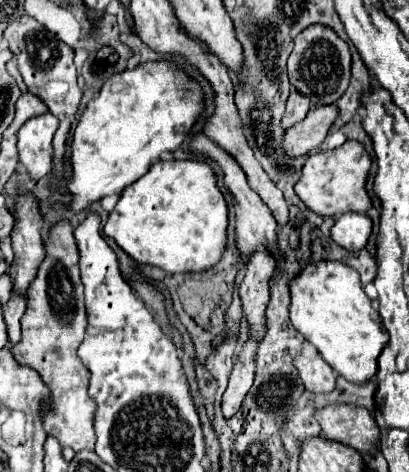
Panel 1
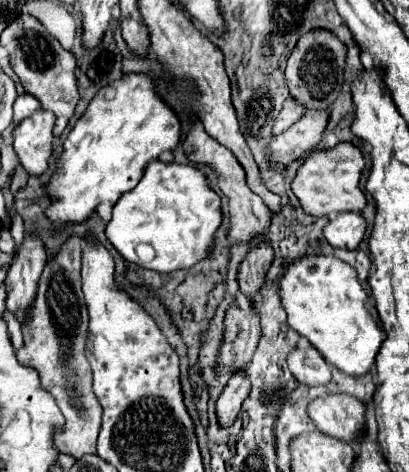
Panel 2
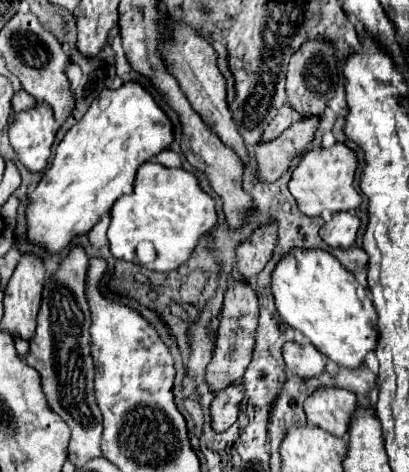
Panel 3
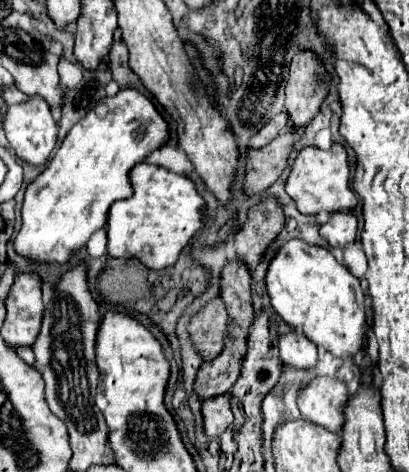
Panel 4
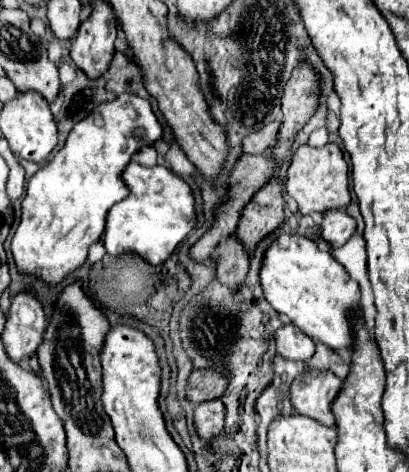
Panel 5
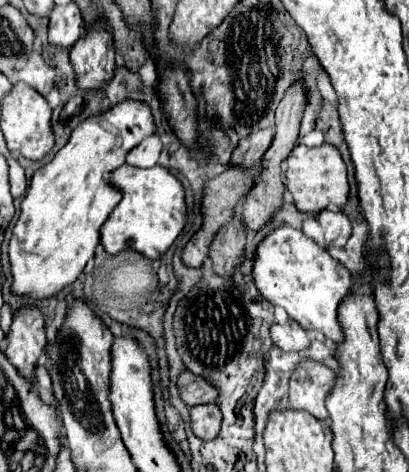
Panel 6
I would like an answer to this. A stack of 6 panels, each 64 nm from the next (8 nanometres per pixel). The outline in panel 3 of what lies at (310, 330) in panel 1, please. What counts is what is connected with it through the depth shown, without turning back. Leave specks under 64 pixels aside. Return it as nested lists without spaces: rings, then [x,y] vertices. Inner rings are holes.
[[[292,248],[272,274],[272,292],[282,320],[302,332],[328,360],[356,370],[378,344],[376,308],[356,276],[326,250]]]

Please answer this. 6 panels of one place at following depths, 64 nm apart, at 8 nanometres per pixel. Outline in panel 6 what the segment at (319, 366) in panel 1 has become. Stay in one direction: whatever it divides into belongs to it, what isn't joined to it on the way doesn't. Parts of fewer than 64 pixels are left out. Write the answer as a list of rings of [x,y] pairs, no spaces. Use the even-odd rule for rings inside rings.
[[[288,320],[286,324],[274,324],[270,334],[274,344],[284,352],[302,352],[310,348],[308,334],[294,320]]]

